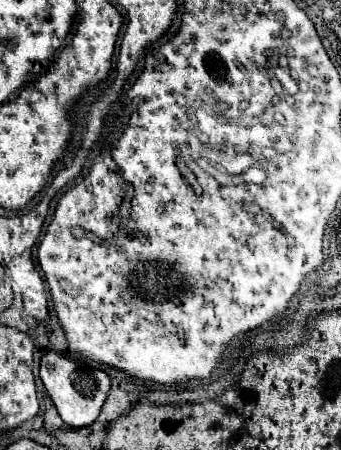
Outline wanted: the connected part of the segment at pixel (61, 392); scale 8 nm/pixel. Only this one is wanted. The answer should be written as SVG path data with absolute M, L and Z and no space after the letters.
M47 352L41 358L39 376L41 376L53 404L57 406L57 412L63 418L63 422L69 426L77 426L77 428L89 426L91 422L95 422L95 418L99 416L101 406L107 398L109 386L111 386L109 374L103 372L101 368L85 366L81 360L67 358L65 354L59 354L59 352Z

